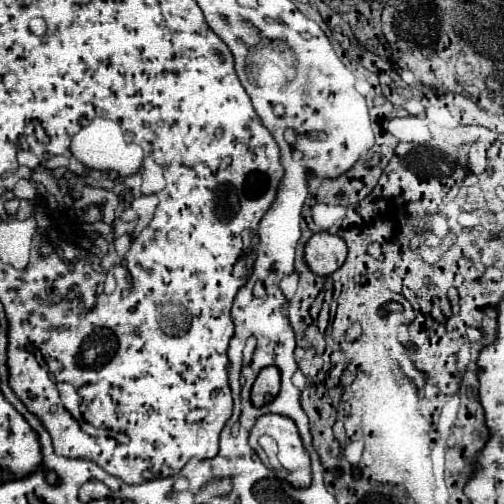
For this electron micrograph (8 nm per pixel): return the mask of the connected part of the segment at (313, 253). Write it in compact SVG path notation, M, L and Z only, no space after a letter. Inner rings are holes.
M318 232L306 244L306 262L310 270L318 276L330 276L336 272L348 256L348 246L340 236Z

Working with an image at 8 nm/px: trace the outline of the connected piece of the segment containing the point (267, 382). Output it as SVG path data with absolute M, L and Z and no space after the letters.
M266 366L254 386L252 386L252 404L254 406L264 406L272 402L280 392L280 370L276 366Z

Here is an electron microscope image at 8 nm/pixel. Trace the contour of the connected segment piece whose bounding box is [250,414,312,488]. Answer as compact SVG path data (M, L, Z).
M264 414L256 420L254 428L250 430L250 446L256 452L256 442L262 434L272 436L278 442L278 460L282 468L290 474L288 482L294 488L308 488L310 486L310 456L302 444L298 428L292 418L282 414Z

